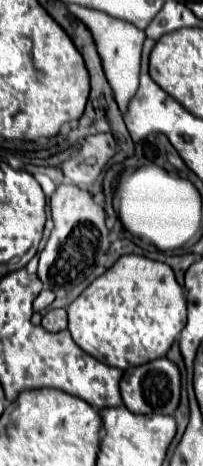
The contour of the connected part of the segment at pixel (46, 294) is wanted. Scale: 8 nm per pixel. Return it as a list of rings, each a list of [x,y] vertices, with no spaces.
[[[44,288],[33,302],[34,312],[40,312],[47,308],[55,300],[55,297],[55,293],[52,290]]]

